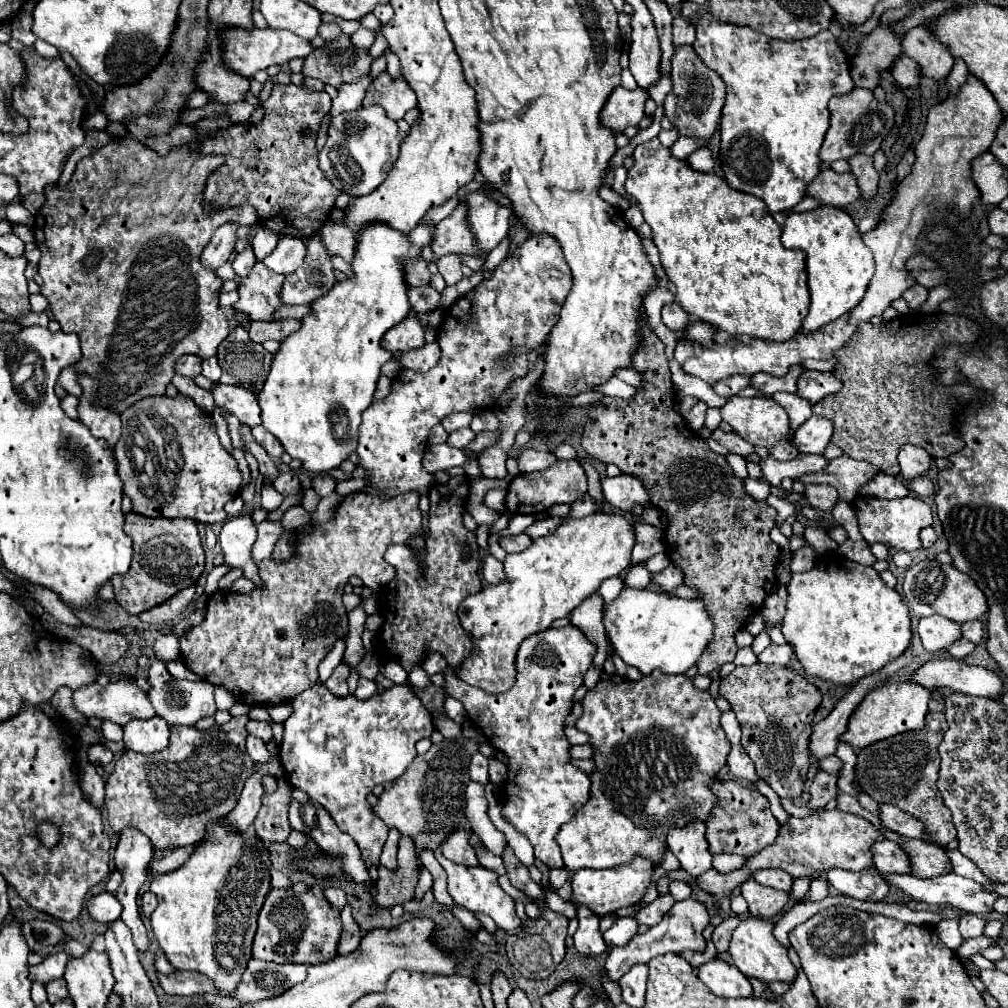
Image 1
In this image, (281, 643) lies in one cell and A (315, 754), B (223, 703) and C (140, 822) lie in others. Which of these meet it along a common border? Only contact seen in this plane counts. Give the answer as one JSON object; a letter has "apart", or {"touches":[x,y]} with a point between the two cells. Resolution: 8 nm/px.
{"A":{"touches":[302,691]},"B":{"touches":[228,691]},"C":{"touches":[259,705]}}

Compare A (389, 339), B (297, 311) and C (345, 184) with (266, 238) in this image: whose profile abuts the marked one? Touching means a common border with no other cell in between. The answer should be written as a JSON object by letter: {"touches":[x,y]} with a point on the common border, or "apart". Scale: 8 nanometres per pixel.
{"A":"apart","B":"apart","C":"apart"}

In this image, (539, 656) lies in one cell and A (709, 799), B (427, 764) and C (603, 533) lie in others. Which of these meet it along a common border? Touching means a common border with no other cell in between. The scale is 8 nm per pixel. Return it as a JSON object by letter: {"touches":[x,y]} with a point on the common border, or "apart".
{"A":{"touches":[569,821]},"B":{"touches":[477,727]},"C":{"touches":[515,664]}}

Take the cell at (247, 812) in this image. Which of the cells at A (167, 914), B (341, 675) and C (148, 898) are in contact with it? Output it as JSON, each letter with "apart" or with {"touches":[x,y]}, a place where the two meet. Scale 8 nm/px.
{"A":{"touches":[233,829]},"B":"apart","C":"apart"}

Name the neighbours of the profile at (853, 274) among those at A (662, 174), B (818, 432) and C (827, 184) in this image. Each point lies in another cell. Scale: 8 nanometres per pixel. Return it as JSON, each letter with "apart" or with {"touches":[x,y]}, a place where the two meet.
{"A":{"touches":[806,272]},"B":"apart","C":{"touches":[834,206]}}

